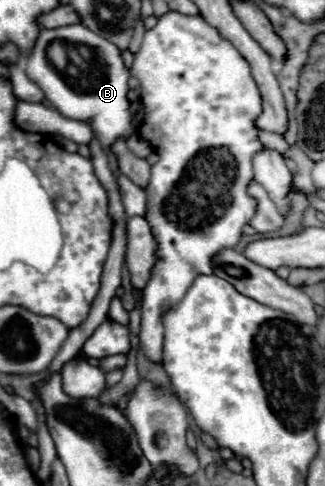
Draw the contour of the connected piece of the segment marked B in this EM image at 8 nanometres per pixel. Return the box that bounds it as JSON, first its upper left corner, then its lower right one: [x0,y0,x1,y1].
[26,25,136,179]

